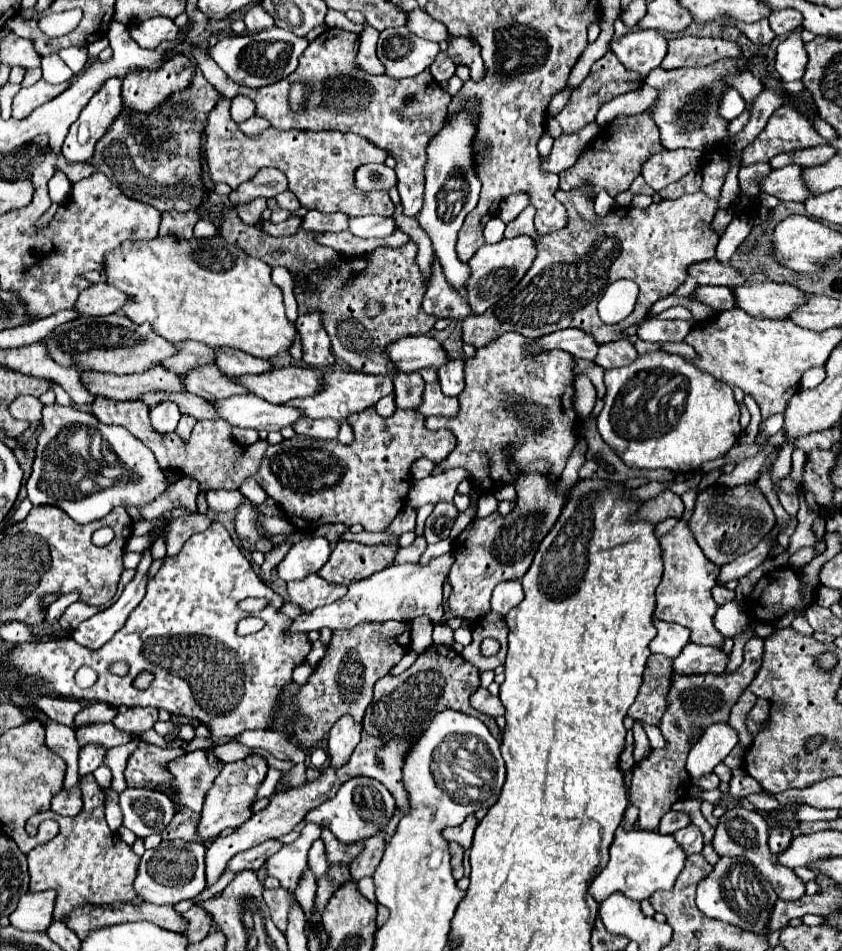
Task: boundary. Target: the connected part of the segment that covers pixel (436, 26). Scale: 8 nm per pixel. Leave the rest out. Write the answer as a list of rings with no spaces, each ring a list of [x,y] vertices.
[[[423,9],[407,13],[407,27],[415,35],[419,35],[423,39],[429,39],[429,41],[435,41],[435,43],[443,43],[449,37],[447,27],[443,23],[435,21],[433,17],[429,17]]]

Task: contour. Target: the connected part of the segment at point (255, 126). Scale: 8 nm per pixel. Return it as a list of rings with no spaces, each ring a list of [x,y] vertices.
[[[253,115],[253,117],[250,117],[247,121],[240,123],[238,126],[245,134],[256,137],[264,130],[268,129],[270,127],[270,123],[258,115]]]

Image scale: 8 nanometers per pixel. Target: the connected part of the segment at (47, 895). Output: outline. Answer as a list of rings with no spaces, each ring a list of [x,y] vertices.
[[[39,891],[27,893],[19,899],[17,909],[13,911],[11,925],[21,931],[47,931],[53,923],[53,905],[55,905],[55,891]]]

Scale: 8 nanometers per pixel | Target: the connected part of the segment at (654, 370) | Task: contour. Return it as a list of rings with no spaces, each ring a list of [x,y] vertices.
[[[665,351],[639,355],[639,359],[627,367],[607,369],[605,387],[605,407],[597,417],[597,431],[627,467],[695,473],[701,463],[725,455],[737,443],[741,433],[739,405],[733,399],[733,389],[709,373],[701,373],[681,355],[671,355]]]

